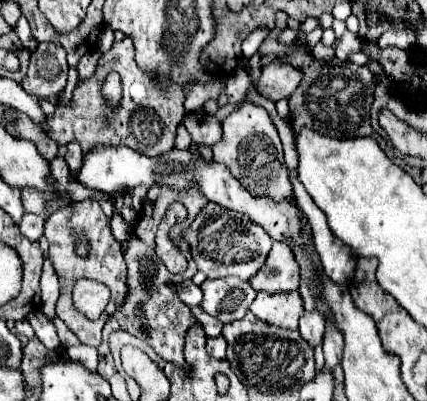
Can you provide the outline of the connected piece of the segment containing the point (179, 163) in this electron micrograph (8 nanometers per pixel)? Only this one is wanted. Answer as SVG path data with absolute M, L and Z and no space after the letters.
M94 145L84 157L82 173L78 173L78 181L84 187L100 189L100 191L108 193L112 197L112 201L122 187L136 189L136 187L144 185L146 189L152 189L154 185L166 185L180 193L188 193L188 189L194 187L204 197L208 197L208 201L214 201L236 213L246 213L246 217L252 223L260 225L270 235L272 241L288 241L292 247L306 247L312 239L312 229L310 229L304 213L296 205L294 197L274 201L272 197L266 197L266 195L248 193L240 185L240 181L230 175L230 171L224 165L220 165L216 161L206 161L203 157L194 159L188 149L186 151L172 149L170 153L164 153L162 157L146 157L126 145L118 145L118 147Z

